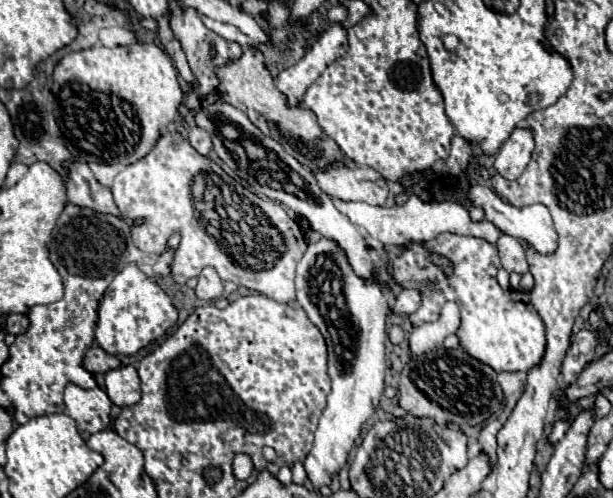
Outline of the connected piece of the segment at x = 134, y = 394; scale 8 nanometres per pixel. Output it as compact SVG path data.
M121 366L105 374L105 392L117 406L133 406L141 400L139 376L133 366Z

